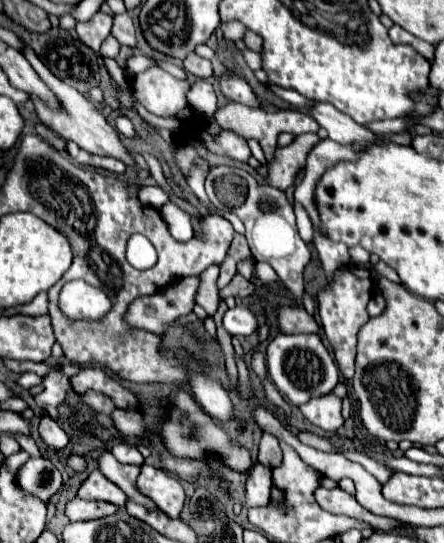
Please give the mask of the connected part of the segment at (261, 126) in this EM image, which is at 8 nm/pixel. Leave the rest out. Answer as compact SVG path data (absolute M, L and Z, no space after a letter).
M231 102L226 106L219 108L213 115L218 126L222 130L232 130L240 136L244 136L246 140L248 138L254 138L260 142L262 150L264 150L264 156L266 156L266 162L270 164L274 158L274 152L277 148L277 138L280 132L290 132L290 134L304 134L304 132L318 132L318 122L306 114L306 112L300 112L300 110L278 110L276 112L267 112L260 109L252 109L242 104Z

